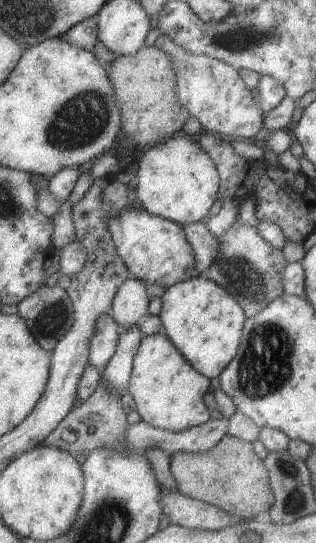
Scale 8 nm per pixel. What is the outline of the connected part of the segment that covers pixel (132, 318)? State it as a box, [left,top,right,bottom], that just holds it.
[110,277,149,331]

